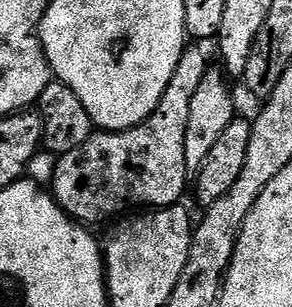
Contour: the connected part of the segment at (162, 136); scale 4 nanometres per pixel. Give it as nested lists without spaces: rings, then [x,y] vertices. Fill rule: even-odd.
[[[186,47],[159,106],[144,122],[125,132],[98,131],[90,140],[83,142],[79,150],[71,150],[60,156],[55,166],[51,195],[68,216],[86,226],[94,226],[93,224],[101,224],[120,212],[169,208],[182,199],[185,179],[190,179],[191,176],[187,158],[183,154],[183,146],[187,142],[187,117],[191,115],[191,98],[195,98],[195,90],[199,90],[199,84],[211,67],[211,61],[205,57],[201,48],[204,47]]]

